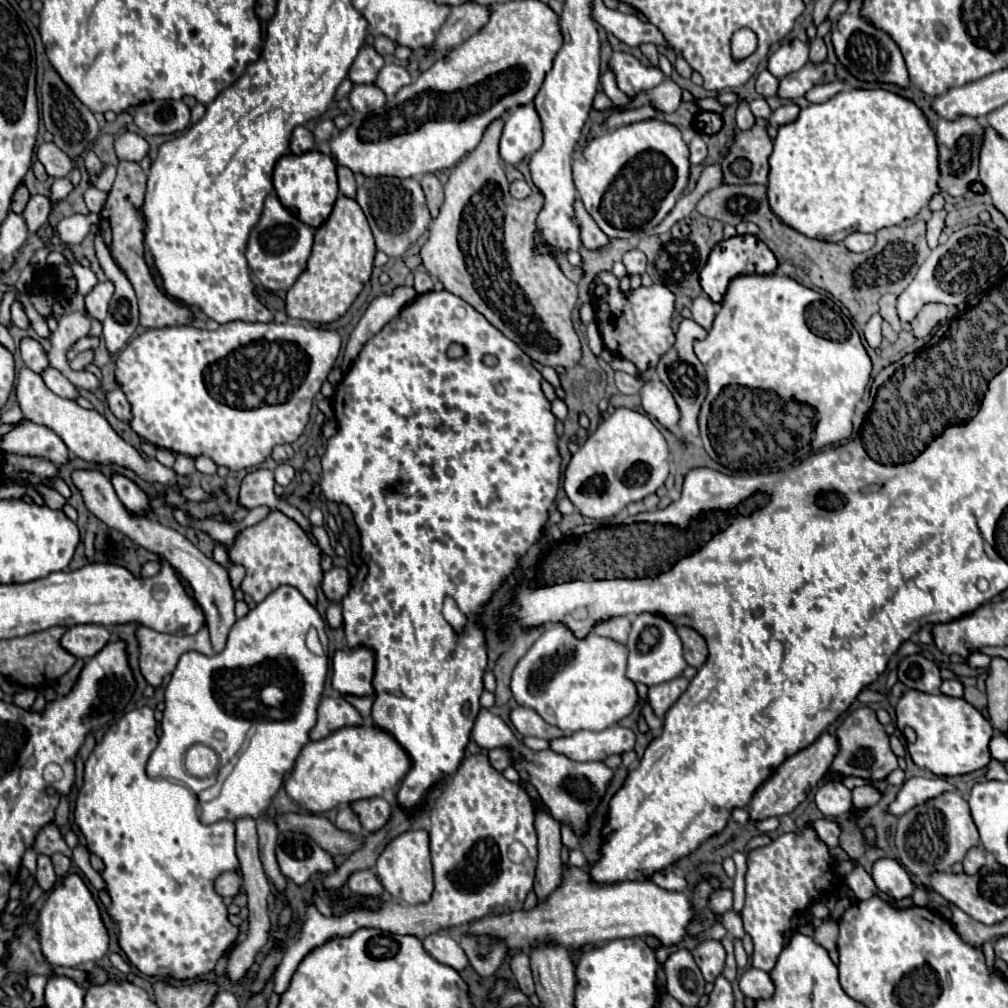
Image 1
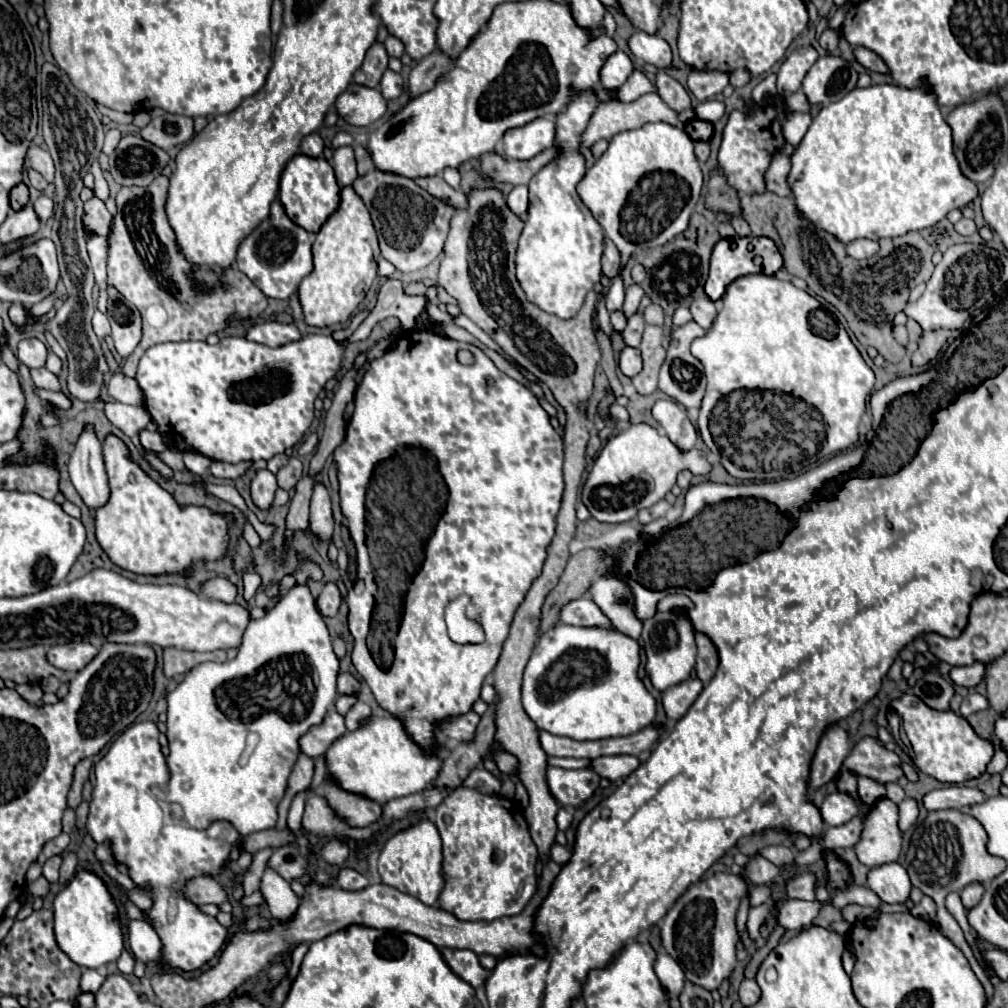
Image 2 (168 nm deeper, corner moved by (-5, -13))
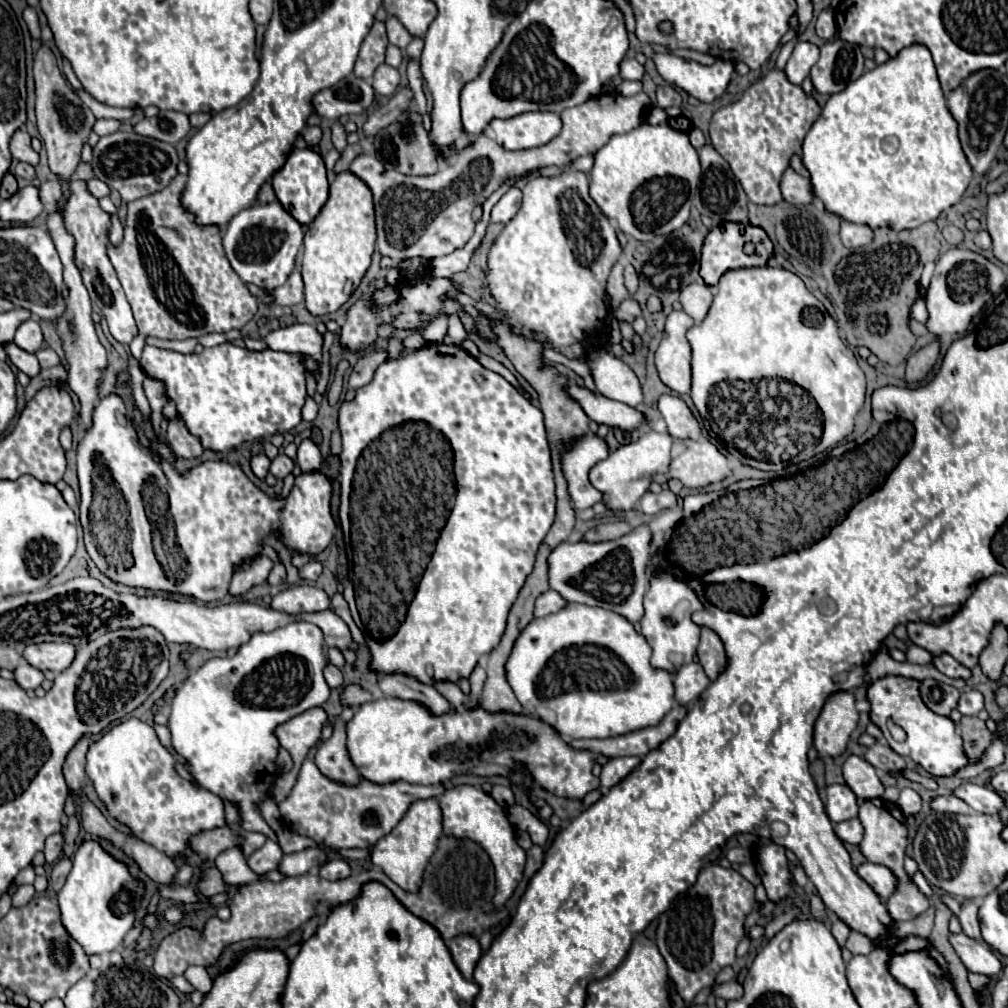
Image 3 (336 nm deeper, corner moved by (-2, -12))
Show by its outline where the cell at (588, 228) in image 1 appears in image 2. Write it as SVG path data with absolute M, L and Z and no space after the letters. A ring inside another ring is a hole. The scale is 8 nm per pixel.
M607 236L603 238L603 258L601 258L601 266L603 266L603 274L607 278L615 278L619 274L619 268L621 268L621 256L619 256L615 244Z

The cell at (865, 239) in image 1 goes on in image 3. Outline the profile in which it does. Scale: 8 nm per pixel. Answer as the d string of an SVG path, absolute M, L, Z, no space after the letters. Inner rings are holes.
M842 219L840 221L840 239L842 239L842 243L846 243L846 247L856 249L856 247L870 243L872 229L866 225L858 225L858 223L850 223L850 221Z

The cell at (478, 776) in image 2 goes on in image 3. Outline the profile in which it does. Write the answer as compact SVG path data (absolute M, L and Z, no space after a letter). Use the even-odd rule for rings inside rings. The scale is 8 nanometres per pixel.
M304 759L290 795L278 803L278 809L288 829L314 839L324 849L372 849L378 839L394 829L394 825L408 811L412 801L436 797L442 791L442 787L434 789L426 785L412 785L406 781L378 785L368 779L360 779L360 783L356 785L344 785L322 775L312 759Z

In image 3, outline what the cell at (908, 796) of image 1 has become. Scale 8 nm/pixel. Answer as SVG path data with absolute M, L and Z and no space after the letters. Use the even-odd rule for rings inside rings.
M968 781L962 783L954 791L954 795L964 799L976 813L998 815L1006 807L1004 799L994 789L988 789L988 787L982 787L982 785L974 785L974 783L968 783Z

